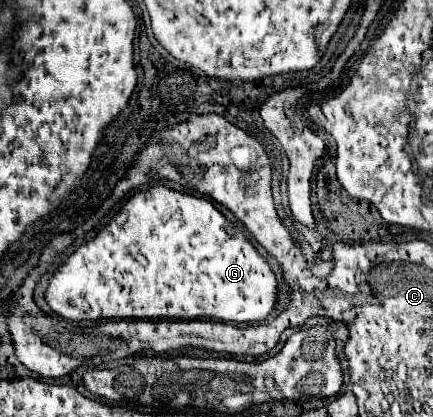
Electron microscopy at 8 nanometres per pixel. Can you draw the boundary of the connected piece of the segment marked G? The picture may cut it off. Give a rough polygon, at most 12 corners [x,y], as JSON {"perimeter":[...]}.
{"perimeter":[[134,193],[50,277],[68,321],[264,321],[280,283],[206,197]]}

